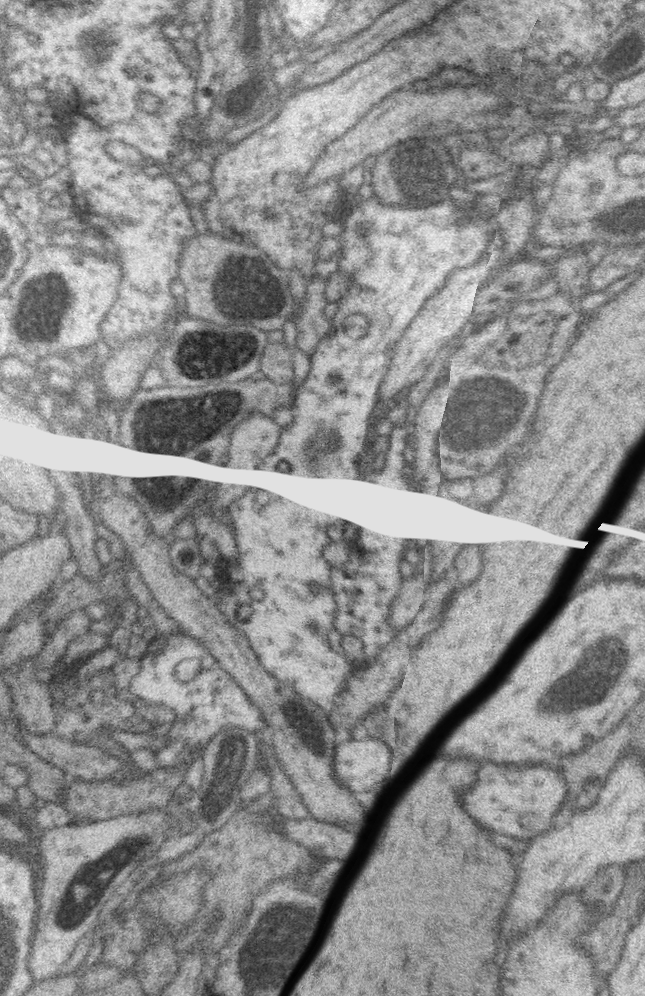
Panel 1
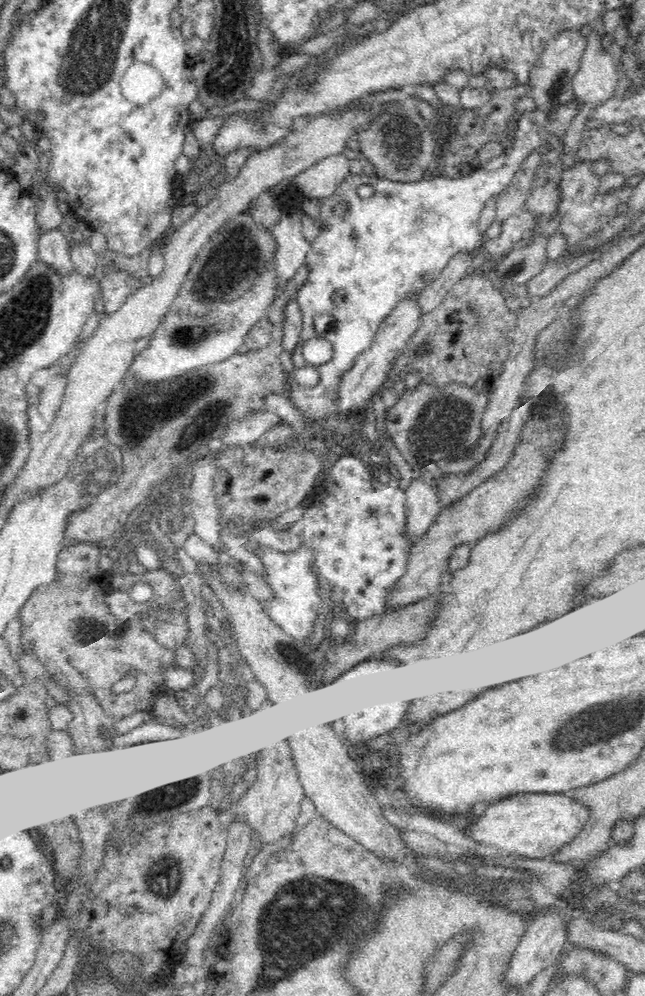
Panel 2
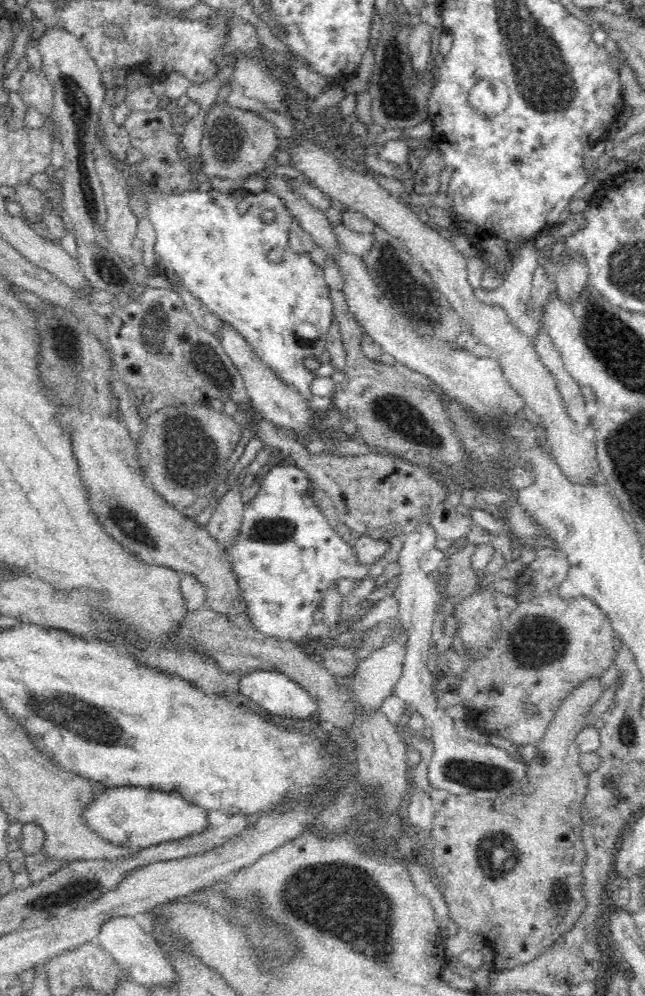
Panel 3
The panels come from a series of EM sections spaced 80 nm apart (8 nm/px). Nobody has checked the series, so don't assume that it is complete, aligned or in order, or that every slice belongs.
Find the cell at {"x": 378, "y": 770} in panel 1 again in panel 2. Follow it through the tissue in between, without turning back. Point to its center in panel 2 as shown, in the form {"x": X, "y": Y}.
{"x": 377, "y": 714}

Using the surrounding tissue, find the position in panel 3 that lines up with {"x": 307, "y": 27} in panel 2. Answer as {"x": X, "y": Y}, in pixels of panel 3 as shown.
{"x": 319, "y": 45}

